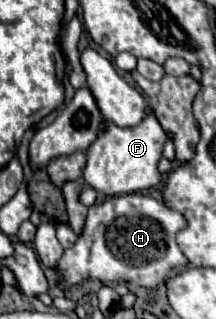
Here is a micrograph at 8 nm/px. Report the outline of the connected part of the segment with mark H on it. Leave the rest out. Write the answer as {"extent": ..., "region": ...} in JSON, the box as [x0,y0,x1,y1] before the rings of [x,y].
{"extent":[54,194,188,292],"region":[[[124,194],[124,196],[106,198],[102,204],[90,206],[84,228],[78,236],[78,242],[70,250],[66,250],[64,256],[58,260],[58,264],[54,266],[54,272],[58,274],[56,284],[62,290],[70,290],[72,286],[78,286],[84,280],[134,282],[134,284],[146,288],[148,292],[154,292],[168,278],[168,274],[172,270],[184,268],[188,264],[186,256],[182,254],[182,250],[176,244],[176,232],[180,232],[182,228],[186,228],[186,218],[180,212],[170,210],[166,204],[162,204],[150,196]]]}

